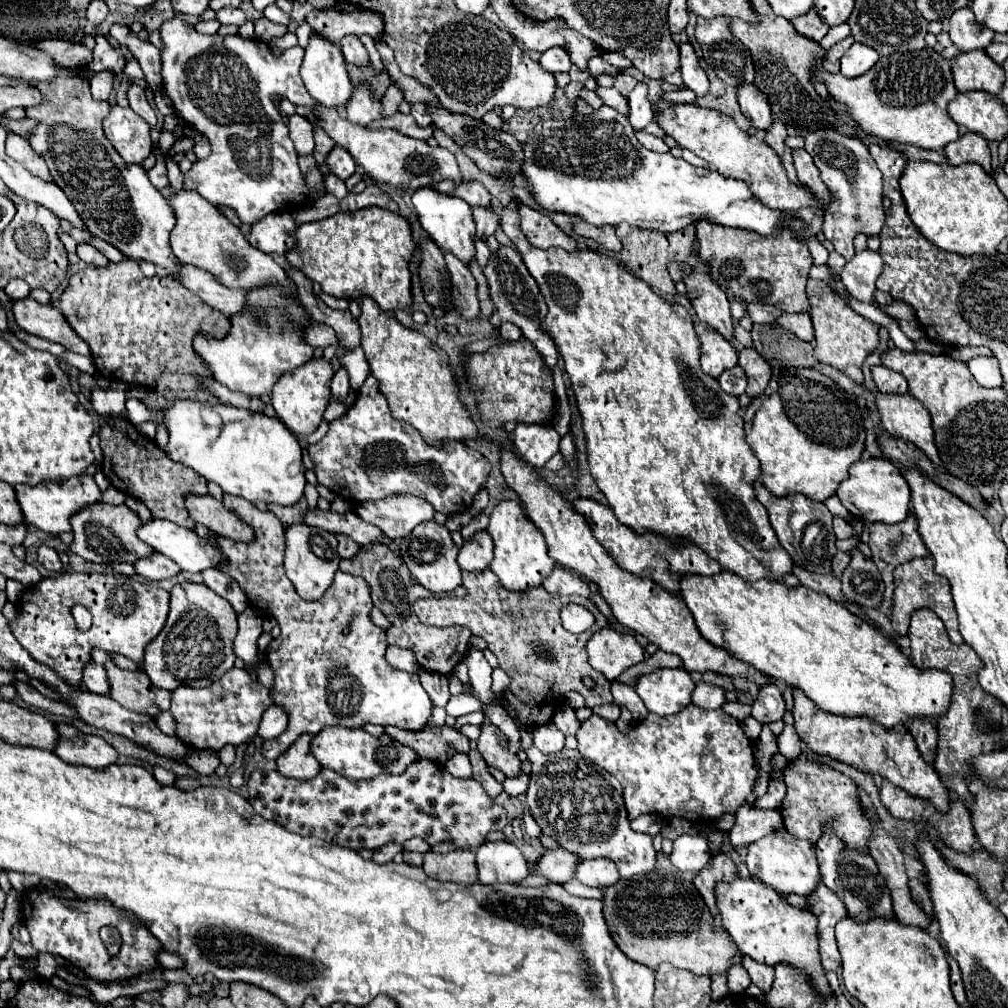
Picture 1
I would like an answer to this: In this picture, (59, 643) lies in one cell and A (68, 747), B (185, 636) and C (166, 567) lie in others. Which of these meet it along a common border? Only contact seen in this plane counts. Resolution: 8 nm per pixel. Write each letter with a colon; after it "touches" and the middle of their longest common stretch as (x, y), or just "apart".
A: apart
B: touches (160, 629)
C: touches (147, 581)

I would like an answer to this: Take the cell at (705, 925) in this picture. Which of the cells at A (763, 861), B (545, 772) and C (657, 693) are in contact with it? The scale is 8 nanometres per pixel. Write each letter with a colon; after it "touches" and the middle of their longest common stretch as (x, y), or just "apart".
A: apart
B: touches (638, 876)
C: apart

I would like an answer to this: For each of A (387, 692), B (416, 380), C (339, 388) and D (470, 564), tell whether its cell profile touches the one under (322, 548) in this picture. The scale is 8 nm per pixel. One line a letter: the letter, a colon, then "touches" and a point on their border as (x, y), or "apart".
A: touches (292, 581)
B: apart
C: apart
D: apart

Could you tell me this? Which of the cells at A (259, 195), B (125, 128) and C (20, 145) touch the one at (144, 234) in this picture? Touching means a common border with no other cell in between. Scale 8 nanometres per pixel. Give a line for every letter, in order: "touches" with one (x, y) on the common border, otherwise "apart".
A: apart
B: touches (112, 144)
C: touches (40, 156)

